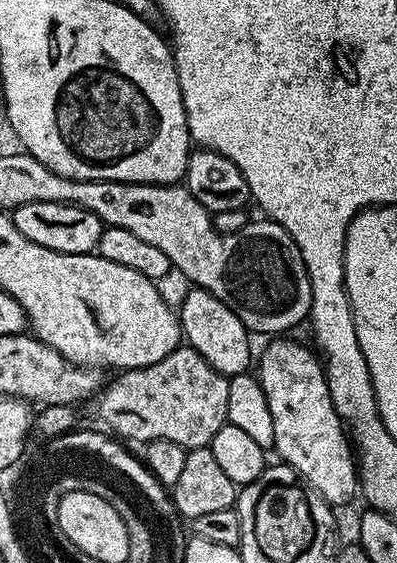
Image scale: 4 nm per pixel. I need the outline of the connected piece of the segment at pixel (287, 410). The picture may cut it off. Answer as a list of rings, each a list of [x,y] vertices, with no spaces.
[[[272,339],[264,350],[259,350],[258,353],[258,376],[260,378],[260,386],[262,391],[266,391],[266,403],[270,403],[270,415],[274,419],[274,449],[275,452],[280,452],[279,460],[283,464],[288,465],[294,471],[298,471],[301,477],[308,482],[310,487],[314,487],[314,491],[318,491],[318,495],[322,495],[322,499],[327,505],[339,507],[344,505],[352,496],[357,496],[358,493],[358,461],[354,456],[353,446],[350,444],[350,438],[344,428],[344,422],[341,421],[340,416],[334,411],[334,403],[330,399],[330,391],[328,390],[328,380],[324,378],[325,368],[322,364],[321,358],[317,356],[311,348],[307,349],[304,345],[299,345],[296,341],[284,341],[288,339]]]

